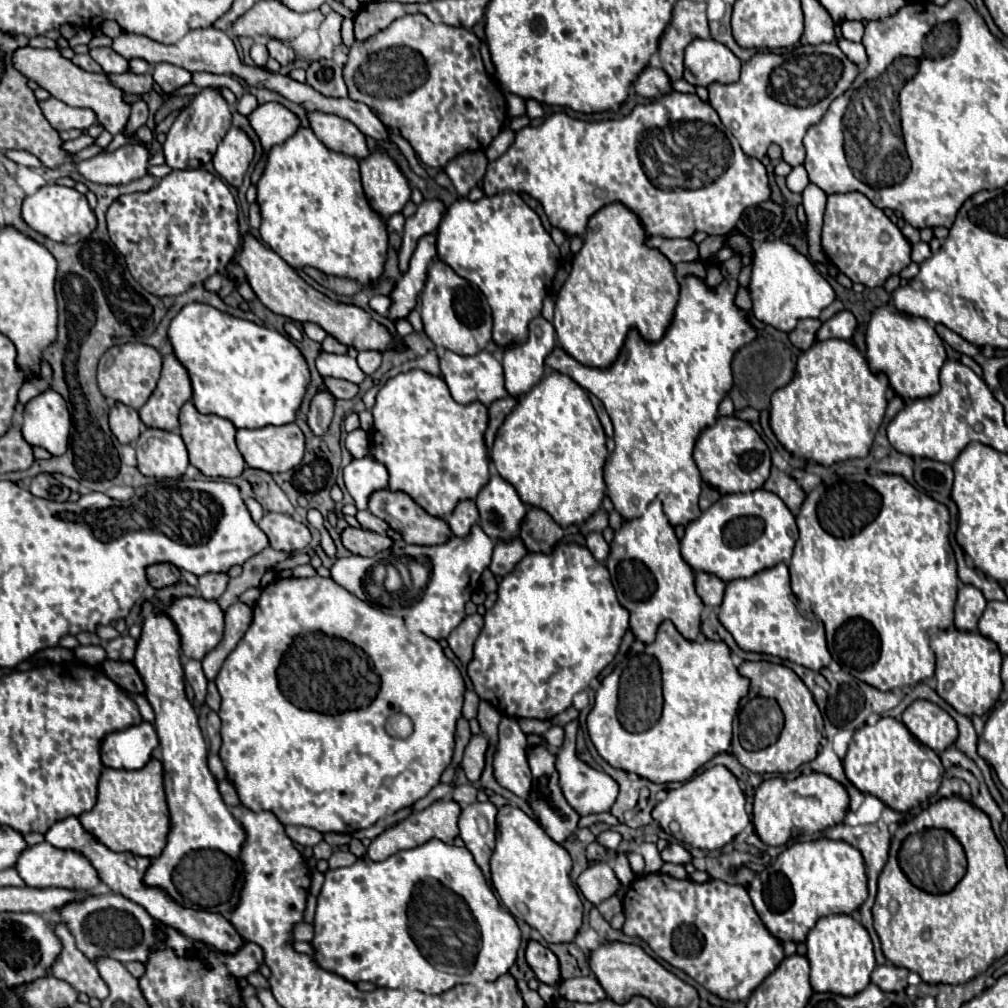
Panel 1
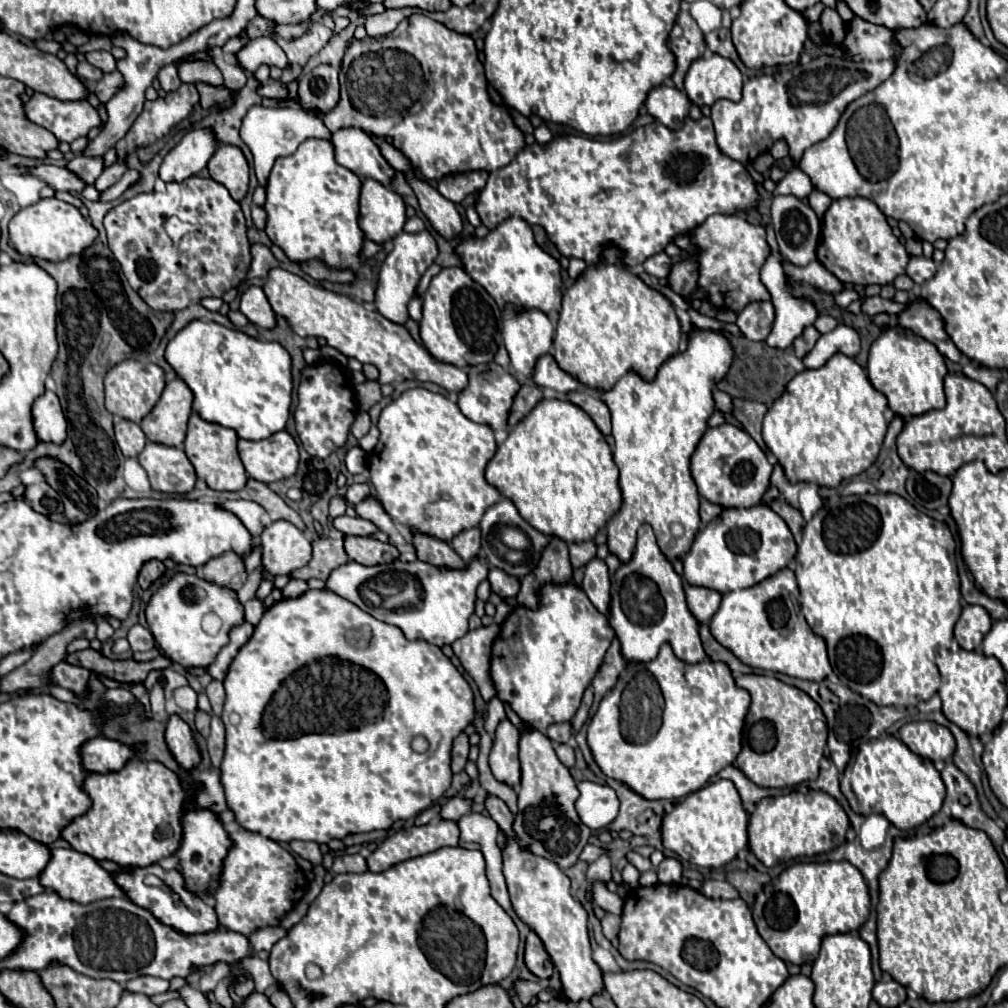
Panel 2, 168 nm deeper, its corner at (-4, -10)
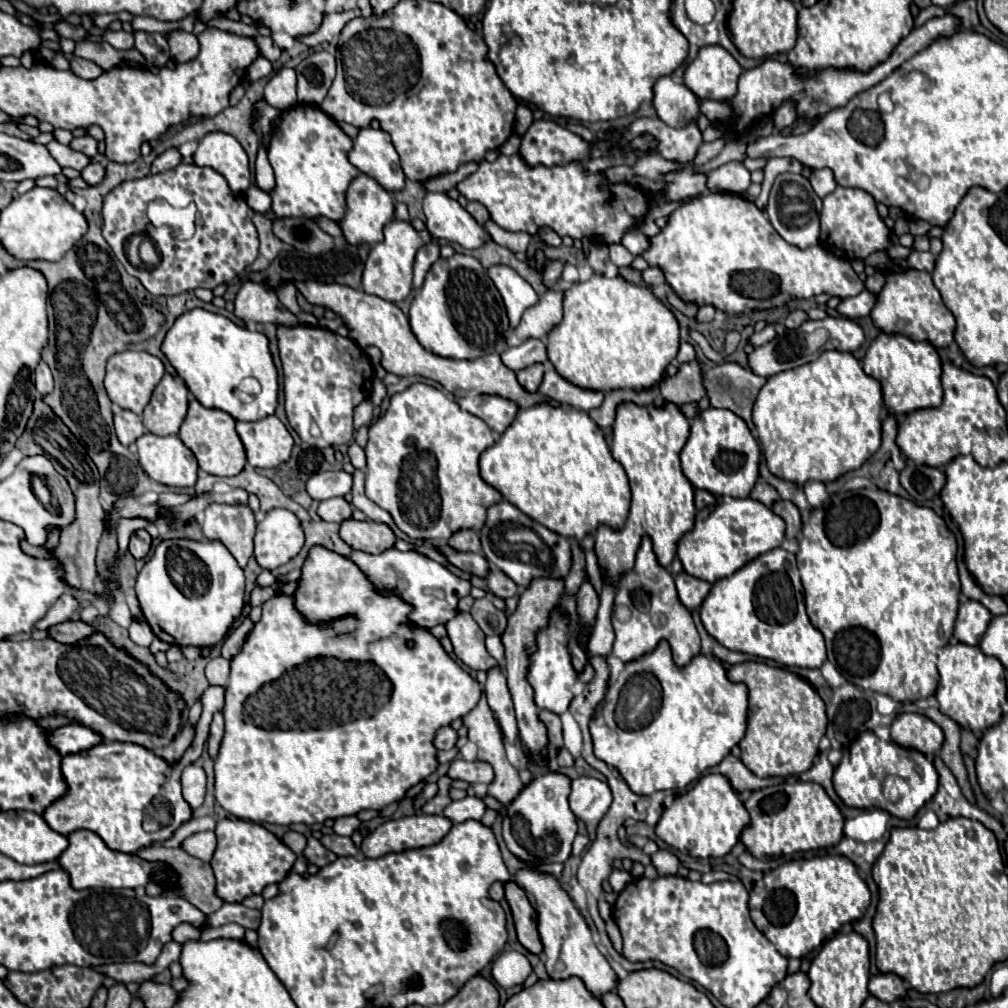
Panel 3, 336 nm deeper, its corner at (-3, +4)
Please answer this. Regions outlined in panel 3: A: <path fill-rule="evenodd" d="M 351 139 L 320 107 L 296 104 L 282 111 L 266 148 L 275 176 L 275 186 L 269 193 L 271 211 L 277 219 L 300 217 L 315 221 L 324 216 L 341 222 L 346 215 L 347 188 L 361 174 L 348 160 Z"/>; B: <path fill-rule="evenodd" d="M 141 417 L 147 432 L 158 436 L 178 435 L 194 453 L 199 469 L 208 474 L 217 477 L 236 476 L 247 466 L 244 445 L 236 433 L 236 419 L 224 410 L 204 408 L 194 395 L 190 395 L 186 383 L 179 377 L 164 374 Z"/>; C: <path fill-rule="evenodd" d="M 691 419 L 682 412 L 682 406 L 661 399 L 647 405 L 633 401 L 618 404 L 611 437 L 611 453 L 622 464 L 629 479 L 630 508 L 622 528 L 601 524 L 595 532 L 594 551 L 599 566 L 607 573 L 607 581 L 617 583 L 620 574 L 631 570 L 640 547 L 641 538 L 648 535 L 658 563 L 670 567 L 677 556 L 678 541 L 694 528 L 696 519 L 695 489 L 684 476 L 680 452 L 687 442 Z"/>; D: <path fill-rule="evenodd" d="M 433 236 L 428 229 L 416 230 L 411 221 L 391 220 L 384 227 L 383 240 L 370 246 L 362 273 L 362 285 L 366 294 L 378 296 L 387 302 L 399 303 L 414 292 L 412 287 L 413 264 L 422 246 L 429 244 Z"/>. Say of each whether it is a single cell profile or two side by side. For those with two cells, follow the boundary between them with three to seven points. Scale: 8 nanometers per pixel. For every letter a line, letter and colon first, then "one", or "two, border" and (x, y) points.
A: one
B: two, border (190, 395), (185, 415), (178, 434)
C: one
D: one

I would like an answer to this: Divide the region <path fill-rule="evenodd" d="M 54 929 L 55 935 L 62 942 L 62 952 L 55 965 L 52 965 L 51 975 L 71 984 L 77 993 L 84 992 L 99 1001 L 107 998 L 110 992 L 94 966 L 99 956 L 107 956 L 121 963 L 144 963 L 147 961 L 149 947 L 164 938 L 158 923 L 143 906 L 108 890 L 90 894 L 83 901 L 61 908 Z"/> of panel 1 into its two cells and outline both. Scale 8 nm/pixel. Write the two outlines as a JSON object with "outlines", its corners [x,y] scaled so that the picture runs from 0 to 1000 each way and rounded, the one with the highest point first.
{"outlines":[[[[107,883],[89,887],[82,894],[61,901],[58,913],[70,923],[75,933],[75,940],[91,953],[98,948],[106,948],[120,955],[131,953],[143,955],[146,953],[148,939],[154,934],[163,931],[157,916],[142,899]]],[[[57,913],[54,917],[55,928],[62,935],[62,944],[52,957],[51,967],[64,972],[76,985],[83,984],[88,989],[102,993],[108,987],[108,980],[96,965],[93,953],[87,952],[82,944],[75,940],[75,933],[68,920]]]]}

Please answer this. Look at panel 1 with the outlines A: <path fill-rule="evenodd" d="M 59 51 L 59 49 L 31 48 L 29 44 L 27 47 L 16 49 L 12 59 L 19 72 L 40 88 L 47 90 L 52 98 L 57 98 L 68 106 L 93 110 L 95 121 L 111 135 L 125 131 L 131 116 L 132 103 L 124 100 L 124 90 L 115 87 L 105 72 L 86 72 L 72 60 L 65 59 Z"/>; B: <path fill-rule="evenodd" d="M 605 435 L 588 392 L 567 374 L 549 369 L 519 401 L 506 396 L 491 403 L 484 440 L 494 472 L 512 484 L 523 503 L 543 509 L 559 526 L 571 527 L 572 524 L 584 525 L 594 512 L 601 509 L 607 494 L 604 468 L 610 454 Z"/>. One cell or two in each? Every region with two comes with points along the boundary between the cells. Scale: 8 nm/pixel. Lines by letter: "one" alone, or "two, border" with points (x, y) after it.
A: one
B: two, border (517, 401), (499, 424), (491, 447), (488, 449)

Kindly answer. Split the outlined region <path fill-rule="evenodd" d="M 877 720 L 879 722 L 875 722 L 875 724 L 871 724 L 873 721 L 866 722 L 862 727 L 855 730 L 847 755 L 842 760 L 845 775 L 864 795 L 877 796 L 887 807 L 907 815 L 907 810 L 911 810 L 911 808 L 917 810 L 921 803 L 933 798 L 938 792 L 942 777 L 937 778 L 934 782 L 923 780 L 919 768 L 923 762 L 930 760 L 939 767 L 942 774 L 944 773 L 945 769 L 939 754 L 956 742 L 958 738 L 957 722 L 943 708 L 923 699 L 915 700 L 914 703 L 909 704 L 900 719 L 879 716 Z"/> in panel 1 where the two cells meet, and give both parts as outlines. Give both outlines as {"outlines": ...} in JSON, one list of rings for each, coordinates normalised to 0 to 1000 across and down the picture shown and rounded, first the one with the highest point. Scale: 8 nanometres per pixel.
{"outlines":[[[[908,694],[897,704],[893,714],[915,739],[931,749],[945,739],[950,732],[947,713],[922,694]]],[[[872,710],[870,714],[872,716],[859,716],[848,724],[840,749],[835,754],[838,769],[857,789],[870,790],[880,801],[900,809],[900,804],[910,804],[914,797],[926,792],[935,777],[935,771],[927,776],[916,774],[912,765],[916,756],[923,754],[935,768],[938,763],[932,749],[912,737],[893,713]]]]}

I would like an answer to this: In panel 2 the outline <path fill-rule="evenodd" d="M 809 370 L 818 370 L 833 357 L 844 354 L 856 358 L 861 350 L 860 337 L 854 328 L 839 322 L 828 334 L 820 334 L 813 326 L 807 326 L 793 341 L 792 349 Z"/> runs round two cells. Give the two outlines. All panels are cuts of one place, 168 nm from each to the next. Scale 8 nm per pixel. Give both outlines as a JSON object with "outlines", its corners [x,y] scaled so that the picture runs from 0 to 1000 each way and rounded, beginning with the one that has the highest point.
{"outlines":[[[[832,319],[821,331],[813,331],[807,346],[796,353],[797,363],[803,367],[812,367],[826,354],[827,351],[837,351],[849,355],[854,347],[853,334],[847,325]]],[[[801,323],[794,333],[791,333],[787,338],[786,346],[790,353],[796,356],[796,353],[802,351],[809,343],[809,339],[813,336],[813,330],[807,323]]]]}

